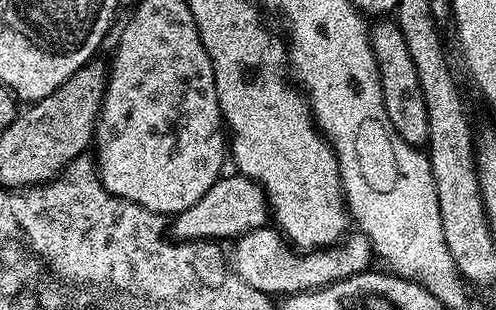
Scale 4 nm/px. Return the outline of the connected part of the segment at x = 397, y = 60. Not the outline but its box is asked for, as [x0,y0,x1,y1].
[369,18,428,146]

